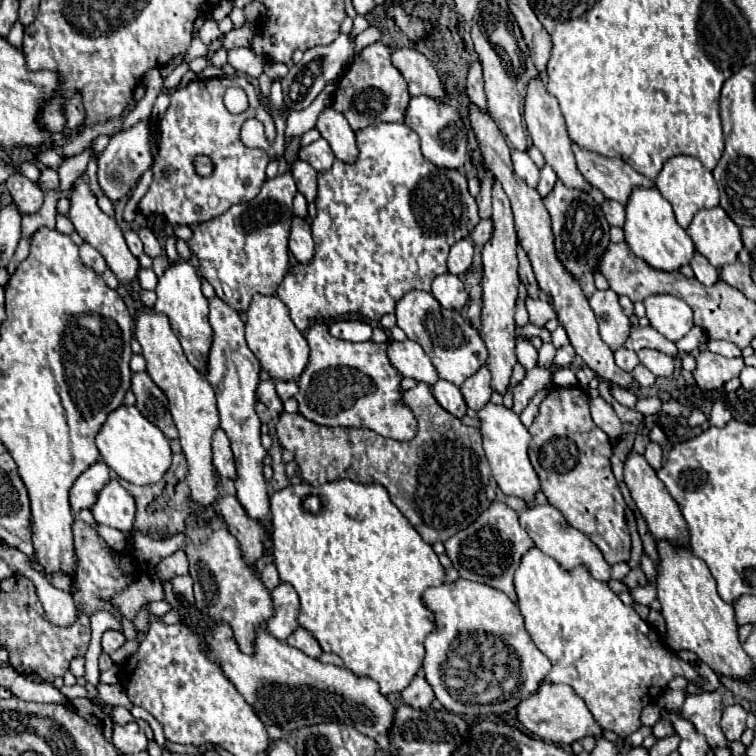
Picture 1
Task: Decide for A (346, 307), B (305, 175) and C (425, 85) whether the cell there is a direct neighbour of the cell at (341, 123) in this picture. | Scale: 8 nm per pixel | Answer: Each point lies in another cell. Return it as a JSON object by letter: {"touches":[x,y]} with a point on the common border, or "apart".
{"A":{"touches":[356,148]},"B":"apart","C":"apart"}

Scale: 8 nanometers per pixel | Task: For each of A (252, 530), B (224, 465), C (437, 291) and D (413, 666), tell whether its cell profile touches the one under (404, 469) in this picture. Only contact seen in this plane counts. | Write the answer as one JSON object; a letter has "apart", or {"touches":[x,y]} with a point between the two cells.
{"A":"apart","B":"apart","C":"apart","D":{"touches":[388,496]}}

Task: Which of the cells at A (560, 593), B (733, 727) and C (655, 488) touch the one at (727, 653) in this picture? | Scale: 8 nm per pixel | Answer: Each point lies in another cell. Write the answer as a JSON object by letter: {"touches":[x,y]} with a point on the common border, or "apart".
{"A":{"touches":[669,647]},"B":"apart","C":{"touches":[672,542]}}

